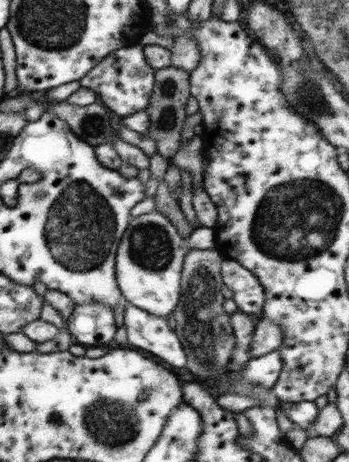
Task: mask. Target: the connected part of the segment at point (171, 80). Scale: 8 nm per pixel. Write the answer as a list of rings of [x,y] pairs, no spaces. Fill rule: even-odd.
[[[172,65],[164,69],[155,70],[155,82],[153,92],[149,99],[148,112],[151,124],[149,133],[142,133],[142,139],[149,137],[156,141],[157,153],[170,161],[173,155],[180,150],[180,132],[186,121],[186,102],[191,96],[190,91],[190,74],[191,72],[174,67]]]

